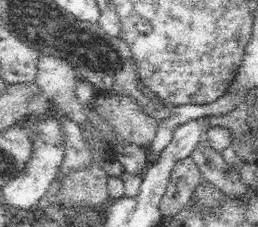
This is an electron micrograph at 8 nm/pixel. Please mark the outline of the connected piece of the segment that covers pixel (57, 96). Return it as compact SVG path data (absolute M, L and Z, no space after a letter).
M40 55L35 81L46 104L56 105L62 114L82 125L87 117L75 96L76 72L68 60L52 55Z

